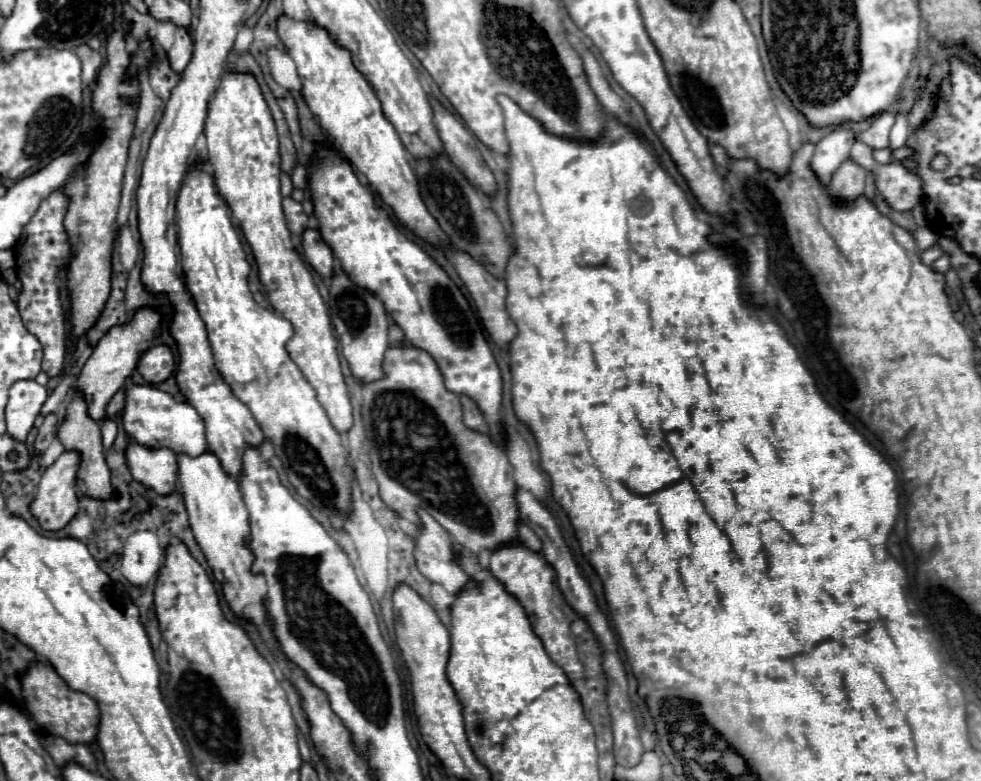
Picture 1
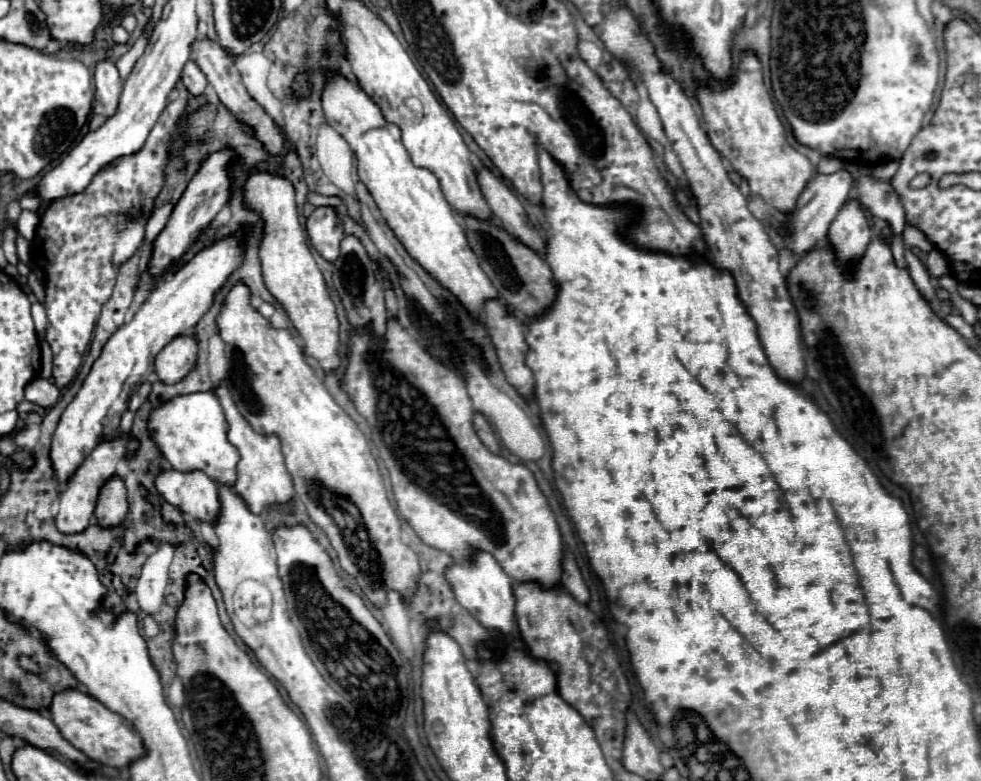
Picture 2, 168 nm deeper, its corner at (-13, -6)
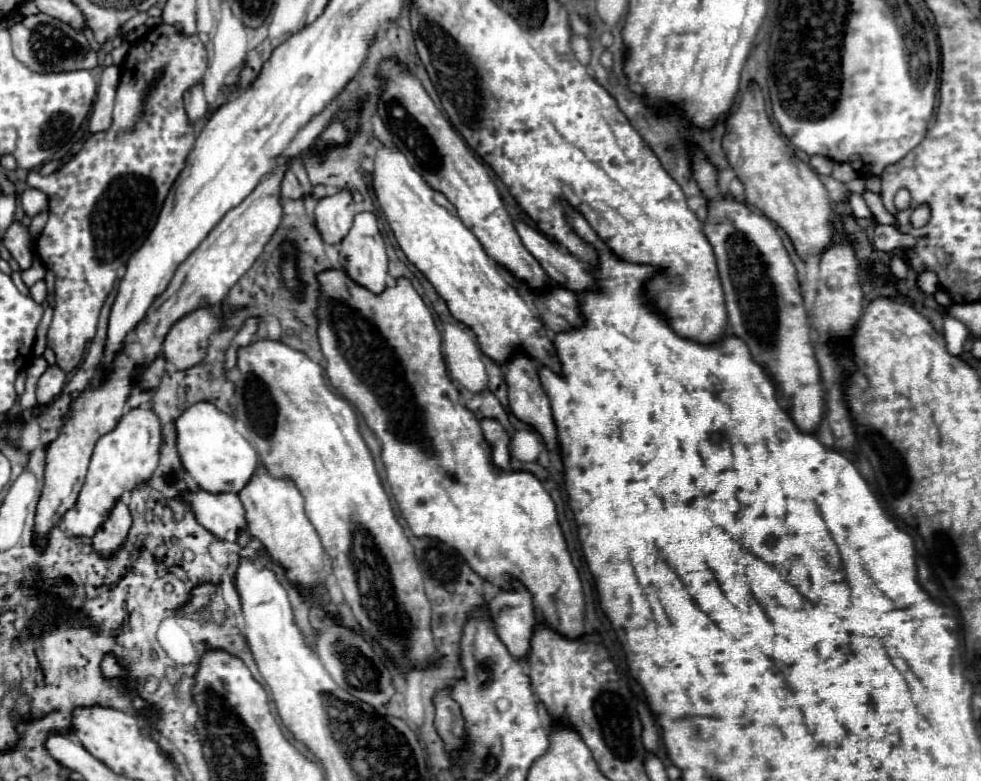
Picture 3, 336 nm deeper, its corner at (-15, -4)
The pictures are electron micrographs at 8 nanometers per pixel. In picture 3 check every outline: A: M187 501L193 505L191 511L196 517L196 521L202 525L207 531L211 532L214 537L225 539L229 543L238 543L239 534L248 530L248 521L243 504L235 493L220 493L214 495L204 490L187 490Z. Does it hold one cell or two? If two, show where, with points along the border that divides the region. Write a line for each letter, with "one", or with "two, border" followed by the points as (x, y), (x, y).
A: one

